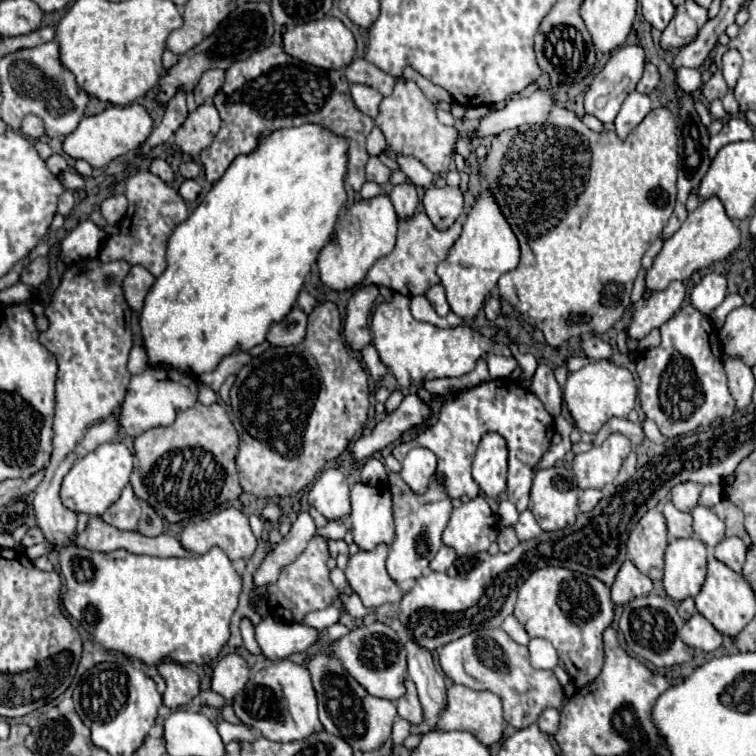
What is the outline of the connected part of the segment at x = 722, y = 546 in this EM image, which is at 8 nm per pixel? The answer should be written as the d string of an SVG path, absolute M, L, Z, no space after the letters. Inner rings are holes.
M726 537L714 547L714 557L730 569L734 569L736 573L740 573L746 557L746 545L740 537Z

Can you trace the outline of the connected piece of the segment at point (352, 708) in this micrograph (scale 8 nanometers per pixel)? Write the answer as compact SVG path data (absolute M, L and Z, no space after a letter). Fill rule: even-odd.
M336 623L328 629L322 631L320 641L316 643L316 649L320 649L308 663L308 671L312 675L312 683L318 695L318 711L320 711L320 721L324 725L324 729L340 739L344 739L354 753L364 753L364 751L374 751L380 749L384 745L384 741L390 737L392 733L392 719L396 717L396 705L388 699L378 699L372 697L360 683L356 683L346 671L344 667L332 659L330 655L326 655L324 649L328 649L328 645L340 637L344 637L350 629L342 623Z

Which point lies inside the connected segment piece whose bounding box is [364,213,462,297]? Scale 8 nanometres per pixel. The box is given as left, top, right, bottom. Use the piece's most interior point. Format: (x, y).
(410, 269)

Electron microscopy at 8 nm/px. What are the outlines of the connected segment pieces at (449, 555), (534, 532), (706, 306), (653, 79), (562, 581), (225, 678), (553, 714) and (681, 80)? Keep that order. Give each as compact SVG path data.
M444 545L444 547L436 553L436 557L430 561L430 569L432 569L432 571L446 571L446 569L454 563L454 559L456 559L454 549L450 549L450 547Z
M528 509L520 513L520 519L518 519L518 523L514 525L514 529L516 529L516 533L518 533L518 539L520 539L520 541L534 539L534 537L538 537L538 535L542 533L540 525L536 523L534 515L532 515Z
M718 273L704 275L690 293L690 303L702 313L710 315L726 297L726 279Z
M646 63L646 67L644 67L644 75L642 75L642 79L638 81L636 91L638 91L638 93L644 93L644 95L650 95L650 93L654 91L654 87L658 85L658 81L660 81L658 69L656 69L652 63Z
M544 567L534 571L520 587L514 617L526 629L528 637L548 639L556 647L566 673L580 689L592 683L602 669L602 631L612 625L614 611L616 605L610 599L610 587L600 579L564 567Z
M228 653L214 667L212 691L220 693L224 699L230 701L246 687L248 675L250 675L250 667L246 659L240 657L238 653Z
M544 709L538 717L538 727L540 731L544 733L550 733L554 735L558 731L558 723L560 723L560 715L558 715L558 709Z
M676 67L674 69L676 75L676 83L684 93L692 93L696 89L700 89L702 79L700 79L700 71L698 69L688 69L688 67Z

